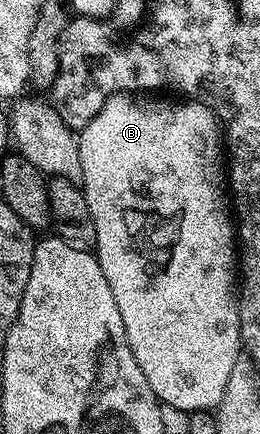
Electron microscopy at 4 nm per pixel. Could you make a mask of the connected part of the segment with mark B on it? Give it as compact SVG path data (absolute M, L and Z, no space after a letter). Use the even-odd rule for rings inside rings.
M132 94L111 96L106 106L102 106L98 115L79 133L84 180L82 187L86 206L90 206L90 214L94 218L96 231L94 251L97 262L102 266L102 274L106 274L106 282L110 282L110 291L114 294L118 314L122 314L122 326L130 350L138 366L142 366L142 374L146 374L146 382L150 382L150 390L154 390L156 399L161 405L177 407L178 410L189 414L200 411L212 412L219 409L222 398L226 394L226 386L230 382L230 374L237 360L242 356L237 312L238 239L234 231L233 217L230 215L230 204L226 199L226 164L222 159L222 129L211 108L206 108L203 104L195 102L171 104L168 100L152 99L156 98L137 98Z

